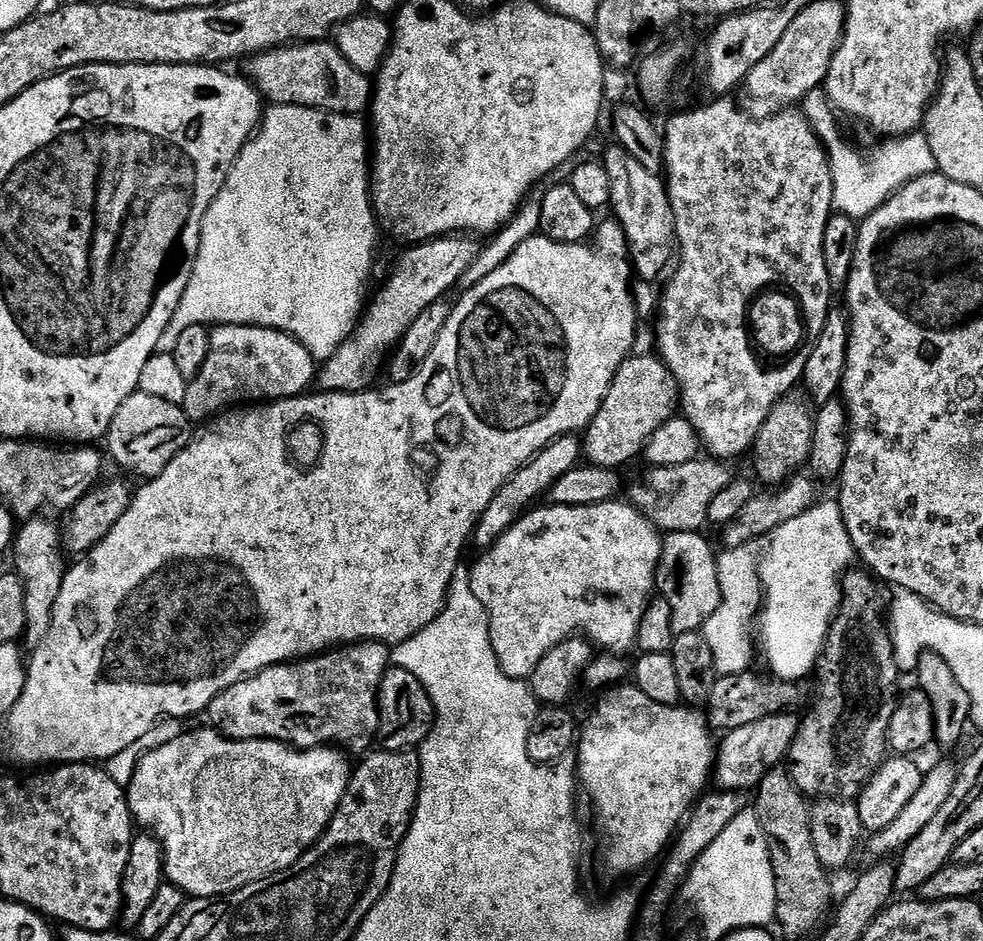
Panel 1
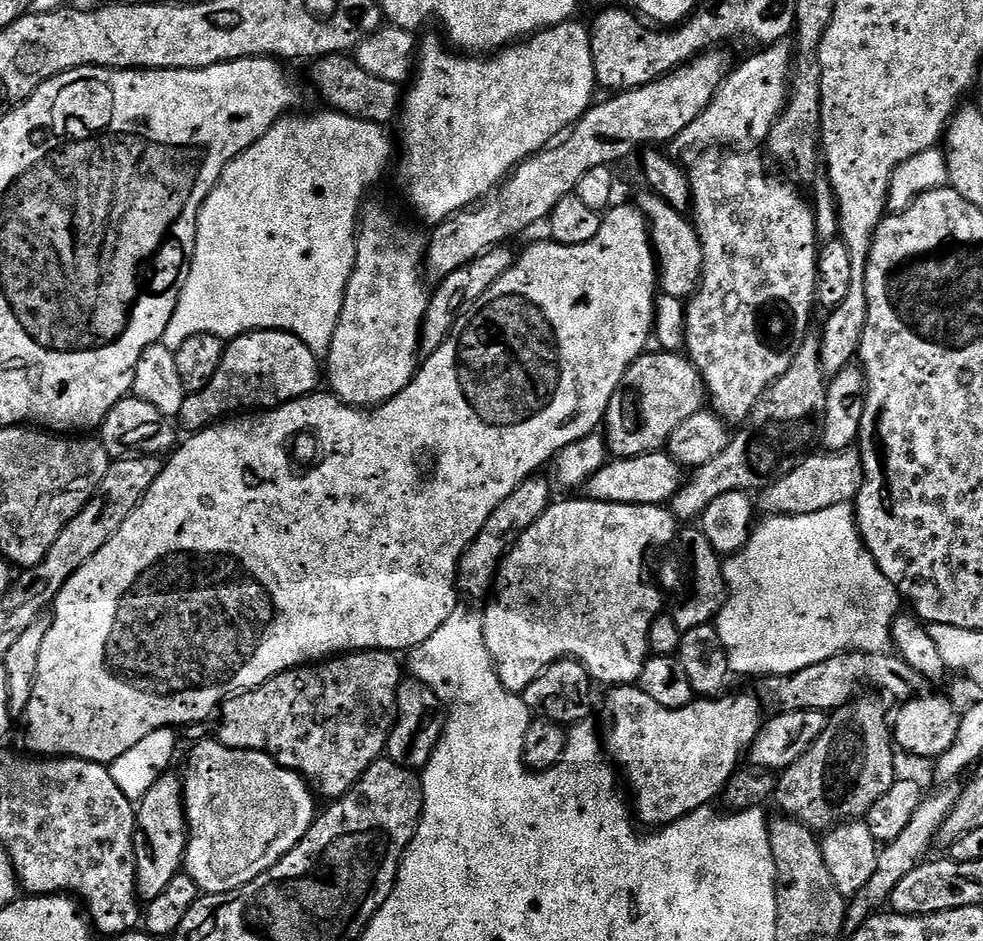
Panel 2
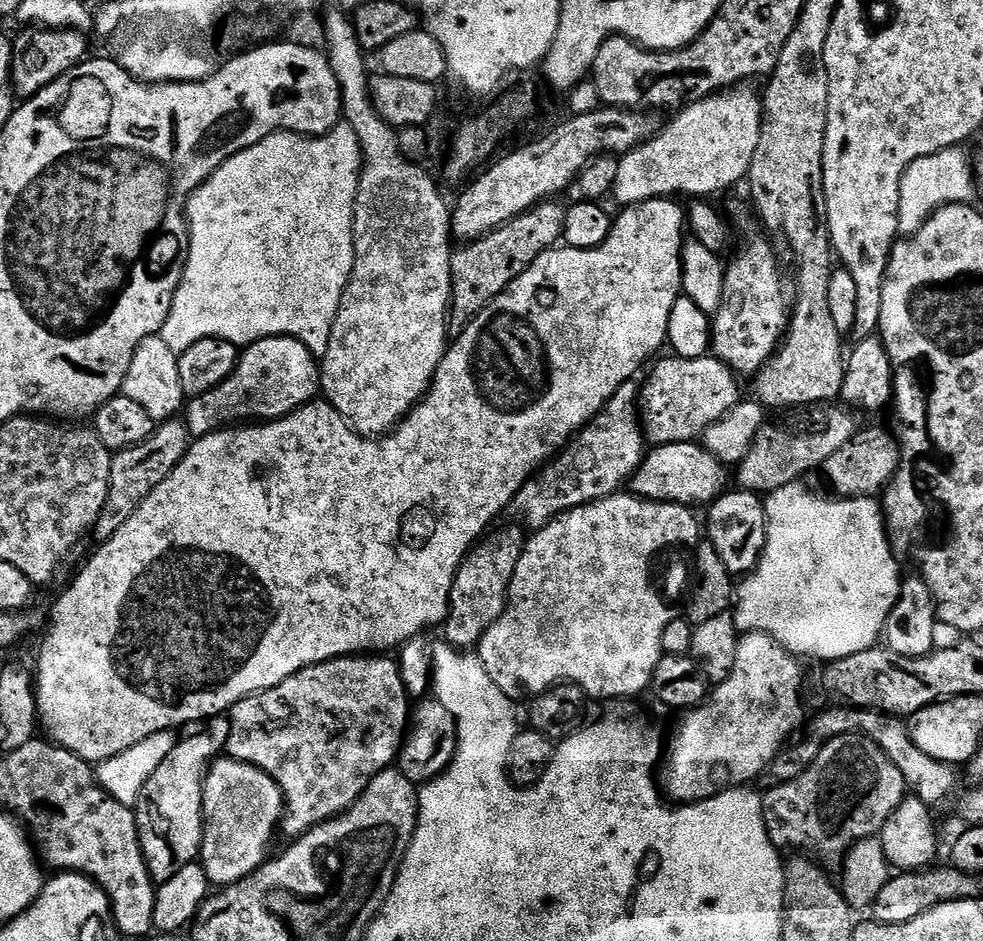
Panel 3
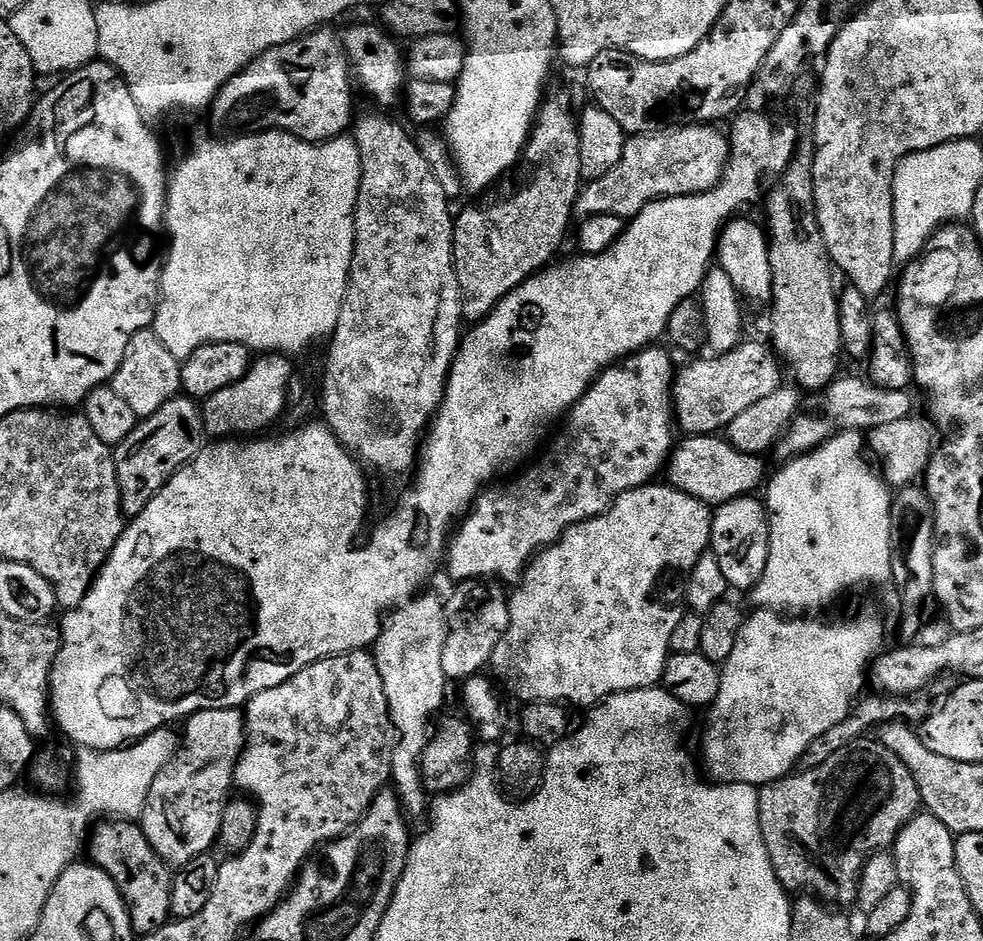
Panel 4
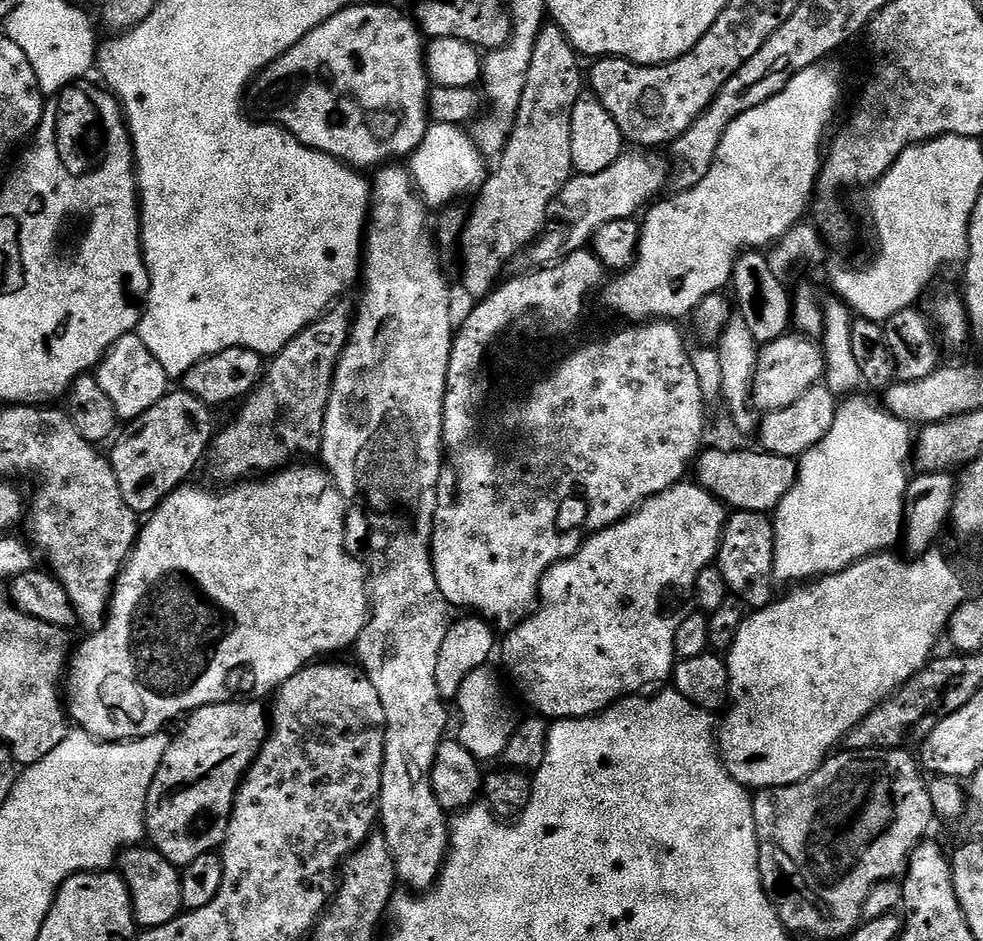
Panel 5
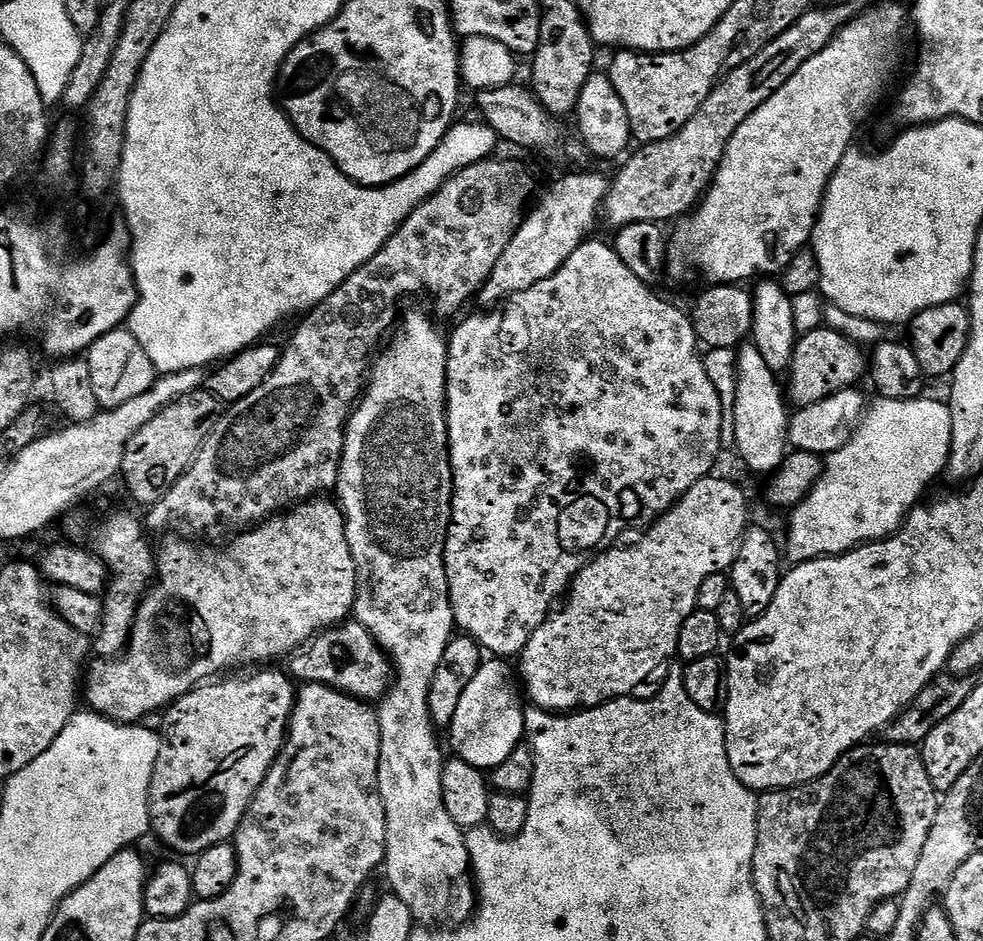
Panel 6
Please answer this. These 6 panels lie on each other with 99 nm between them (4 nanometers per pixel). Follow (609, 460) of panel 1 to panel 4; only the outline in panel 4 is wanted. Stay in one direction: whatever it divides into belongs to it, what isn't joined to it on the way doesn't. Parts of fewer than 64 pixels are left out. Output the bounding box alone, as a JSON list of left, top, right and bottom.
[672,339,782,436]

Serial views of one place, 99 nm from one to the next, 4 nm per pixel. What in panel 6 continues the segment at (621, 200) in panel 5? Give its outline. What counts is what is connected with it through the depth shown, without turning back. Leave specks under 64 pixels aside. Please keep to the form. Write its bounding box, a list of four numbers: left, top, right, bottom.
[478,172,609,306]

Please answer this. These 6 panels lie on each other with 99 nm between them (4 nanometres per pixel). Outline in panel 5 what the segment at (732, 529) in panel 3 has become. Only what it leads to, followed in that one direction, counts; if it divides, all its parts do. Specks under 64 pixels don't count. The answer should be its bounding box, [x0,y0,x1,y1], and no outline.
[714,511,776,610]

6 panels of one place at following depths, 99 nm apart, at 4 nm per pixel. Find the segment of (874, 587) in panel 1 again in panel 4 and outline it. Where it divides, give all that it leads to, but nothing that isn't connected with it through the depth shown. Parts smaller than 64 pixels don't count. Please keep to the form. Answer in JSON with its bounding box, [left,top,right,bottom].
[759,742,922,906]

